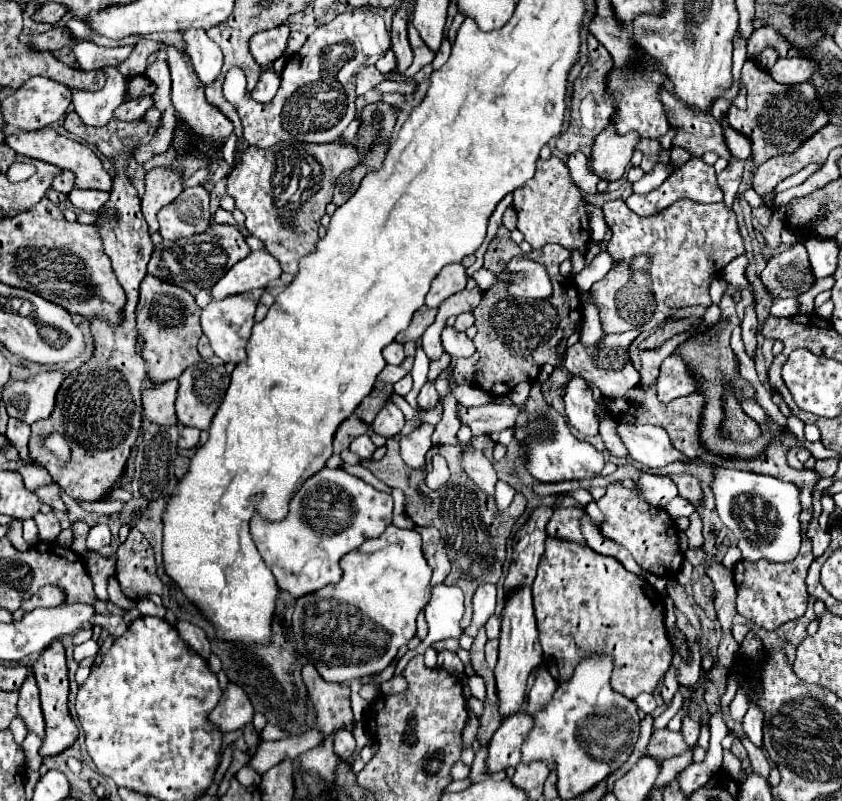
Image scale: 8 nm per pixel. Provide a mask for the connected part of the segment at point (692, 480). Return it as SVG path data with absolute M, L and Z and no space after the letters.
M690 473L672 475L672 481L678 485L678 491L680 491L682 497L690 499L696 505L702 505L704 495L702 495L702 489L700 489L700 479L696 475L690 475Z

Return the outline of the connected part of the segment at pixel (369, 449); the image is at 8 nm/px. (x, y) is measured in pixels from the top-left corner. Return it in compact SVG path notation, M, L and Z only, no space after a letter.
M360 435L360 437L356 437L356 439L352 441L350 451L356 453L360 459L372 459L372 455L374 455L374 451L376 451L376 445L370 441L368 435Z

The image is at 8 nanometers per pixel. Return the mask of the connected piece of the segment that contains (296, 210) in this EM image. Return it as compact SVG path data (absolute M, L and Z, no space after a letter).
M284 141L270 149L260 147L248 147L242 153L242 163L234 167L234 171L228 177L228 195L234 197L236 209L240 209L246 215L246 229L258 237L264 243L264 249L272 253L284 273L296 275L298 273L298 261L316 249L318 243L318 227L320 219L326 213L326 205L332 201L332 191L336 185L336 179L340 173L354 169L360 163L360 155L354 145L314 145L314 143L300 143L300 141Z

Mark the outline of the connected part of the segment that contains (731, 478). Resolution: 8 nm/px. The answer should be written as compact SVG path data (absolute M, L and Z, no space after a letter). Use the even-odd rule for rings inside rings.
M716 469L716 481L712 483L712 491L716 497L716 509L718 515L722 519L722 523L738 537L738 549L742 551L742 557L748 561L792 561L798 555L798 549L802 545L802 531L800 531L800 513L802 513L802 503L800 503L800 491L798 485L794 485L792 481L782 481L770 475L762 475L762 473L754 473L754 471L738 471L738 469ZM740 495L756 495L762 497L766 503L772 505L772 509L778 513L778 529L776 535L766 543L760 541L758 545L754 545L750 539L746 539L742 535L742 531L738 529L738 519L734 515L734 505L738 503Z

